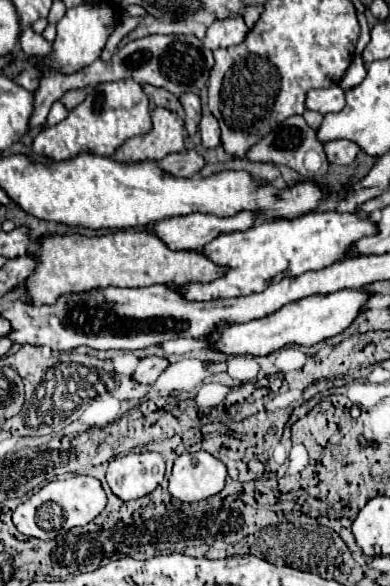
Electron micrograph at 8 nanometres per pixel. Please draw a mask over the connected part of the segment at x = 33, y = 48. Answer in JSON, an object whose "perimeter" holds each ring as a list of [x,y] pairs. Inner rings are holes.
{"perimeter":[[[22,27],[20,37],[18,37],[18,45],[22,47],[24,53],[28,53],[28,55],[40,55],[40,57],[48,55],[48,51],[52,49],[52,43],[46,41],[42,35],[34,33],[32,27]]]}

